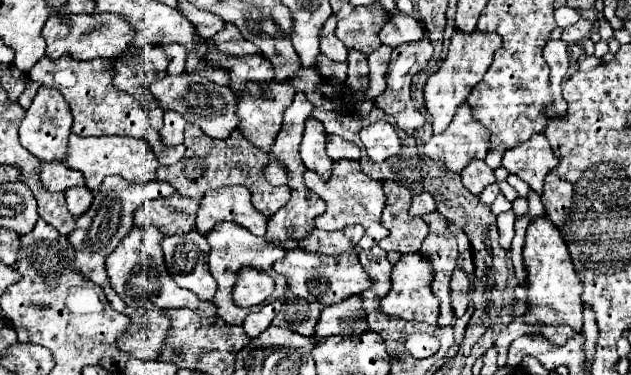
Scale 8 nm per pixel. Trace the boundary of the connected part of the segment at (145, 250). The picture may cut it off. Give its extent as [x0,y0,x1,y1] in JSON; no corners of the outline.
[106,225,216,317]

